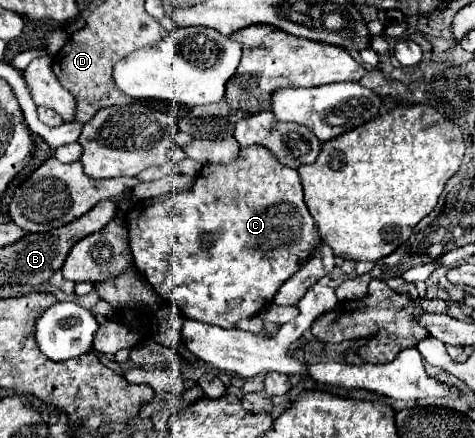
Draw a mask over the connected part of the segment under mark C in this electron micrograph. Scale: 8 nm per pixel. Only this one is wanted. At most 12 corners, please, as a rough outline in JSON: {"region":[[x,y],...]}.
{"region":[[264,147],[126,215],[134,265],[234,327],[320,243]]}

